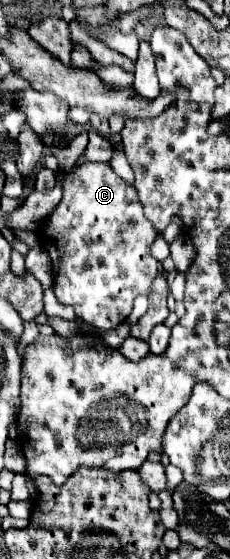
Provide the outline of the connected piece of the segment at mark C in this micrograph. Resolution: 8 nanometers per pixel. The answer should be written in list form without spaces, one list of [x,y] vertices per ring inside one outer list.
[[[82,163],[77,170],[68,174],[63,193],[62,202],[52,210],[38,230],[42,238],[40,242],[46,242],[46,252],[52,258],[54,294],[62,304],[72,306],[82,322],[98,330],[112,330],[130,316],[134,298],[150,292],[152,280],[158,272],[158,262],[150,256],[150,246],[158,232],[144,216],[134,186],[124,182],[110,164]]]

